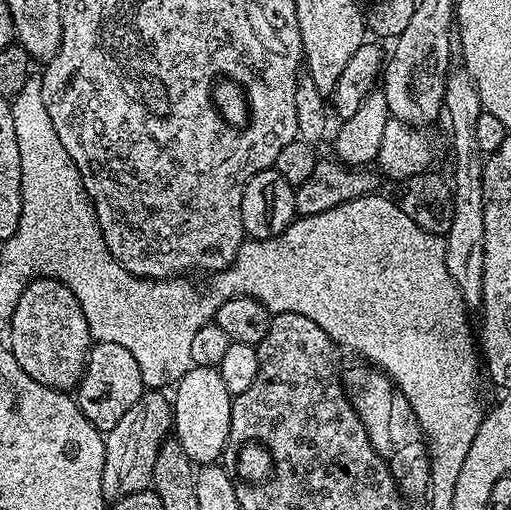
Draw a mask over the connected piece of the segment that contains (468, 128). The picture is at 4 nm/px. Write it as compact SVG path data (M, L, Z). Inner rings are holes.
M465 69L451 70L446 76L446 92L442 98L445 118L450 118L450 143L454 146L454 216L452 229L444 236L446 240L446 264L452 281L462 294L467 308L482 306L484 289L484 169L487 156L480 149L476 138L476 124L482 112L480 93L469 72Z

